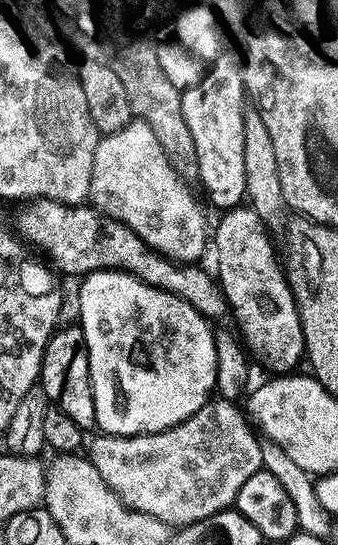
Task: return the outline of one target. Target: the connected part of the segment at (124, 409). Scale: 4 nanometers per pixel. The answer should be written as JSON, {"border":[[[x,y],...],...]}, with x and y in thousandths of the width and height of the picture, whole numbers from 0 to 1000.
{"border":[[[296,495],[290,503],[263,503],[243,512],[246,527],[234,532],[234,583],[251,624],[263,631],[263,668],[269,670],[269,695],[275,697],[275,719],[287,734],[290,787],[308,798],[334,802],[417,802],[423,796],[485,794],[518,782],[559,772],[577,760],[627,736],[639,721],[648,697],[645,661],[654,655],[648,635],[636,629],[636,613],[624,607],[627,593],[586,576],[565,560],[524,543],[494,539],[485,532],[467,532],[435,525],[417,514],[405,514],[391,503],[358,503],[334,495]]]}

